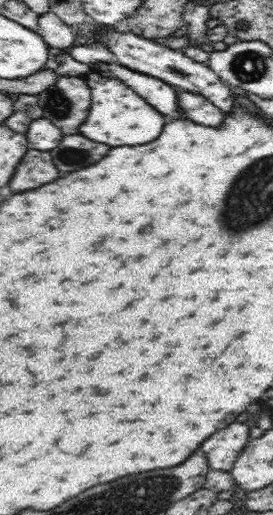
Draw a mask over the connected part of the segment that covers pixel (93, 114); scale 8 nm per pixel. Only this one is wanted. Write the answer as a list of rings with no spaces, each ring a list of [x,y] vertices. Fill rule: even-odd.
[[[96,71],[85,75],[85,81],[91,89],[91,111],[89,117],[85,121],[85,125],[81,127],[81,135],[89,137],[91,141],[99,141],[99,143],[109,143],[111,147],[121,147],[121,145],[141,145],[141,143],[149,143],[153,139],[157,139],[157,135],[161,133],[165,119],[159,111],[155,111],[143,97],[135,95],[126,83],[120,81],[116,77],[101,75]]]

